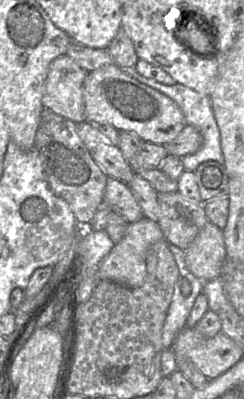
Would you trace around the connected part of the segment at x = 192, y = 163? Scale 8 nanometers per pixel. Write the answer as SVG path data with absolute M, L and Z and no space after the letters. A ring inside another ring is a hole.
M135 68L124 69L127 73L137 79L139 82L161 92L167 97L171 98L181 109L186 125L193 125L196 127L203 137L202 146L194 153L186 155L184 157L179 157L183 164L183 167L187 171L195 172L199 165L206 161L216 161L224 165L225 159L221 149L221 137L220 131L212 110L210 97L204 94L201 94L185 85L176 83L173 85L165 85L160 82L155 81L152 78L147 78L139 74Z

